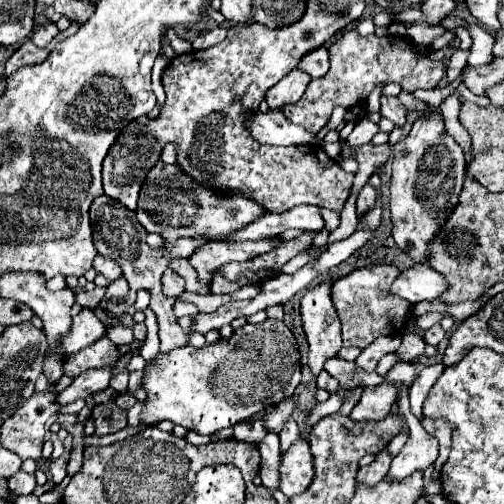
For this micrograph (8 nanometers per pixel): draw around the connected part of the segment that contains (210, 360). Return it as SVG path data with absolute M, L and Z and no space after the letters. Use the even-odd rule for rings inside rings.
M266 319L258 325L246 323L244 327L234 329L228 339L220 339L200 349L186 345L180 349L172 349L170 353L158 353L152 361L148 361L140 383L140 387L146 391L140 423L158 425L160 421L172 421L174 425L182 425L188 431L212 435L220 429L234 427L236 423L248 419L258 411L264 411L270 405L278 405L280 401L288 399L300 383L300 377L302 373L298 343L290 329L278 319Z

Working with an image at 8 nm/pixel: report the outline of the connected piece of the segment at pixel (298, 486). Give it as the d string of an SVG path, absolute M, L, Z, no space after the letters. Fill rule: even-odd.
M298 439L296 443L290 445L286 453L282 453L278 471L280 471L280 491L286 497L306 491L306 485L310 485L310 479L314 477L314 463L306 439Z

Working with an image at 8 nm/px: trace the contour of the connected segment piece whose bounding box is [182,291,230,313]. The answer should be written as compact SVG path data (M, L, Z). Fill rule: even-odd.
M188 291L182 293L182 299L194 303L202 313L212 313L218 307L222 307L226 301L230 301L228 295L214 295L214 293L210 293L210 295L196 295L196 293L188 293Z

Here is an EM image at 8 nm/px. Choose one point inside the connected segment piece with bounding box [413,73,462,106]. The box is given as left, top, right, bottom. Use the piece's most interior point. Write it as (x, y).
(436, 96)

